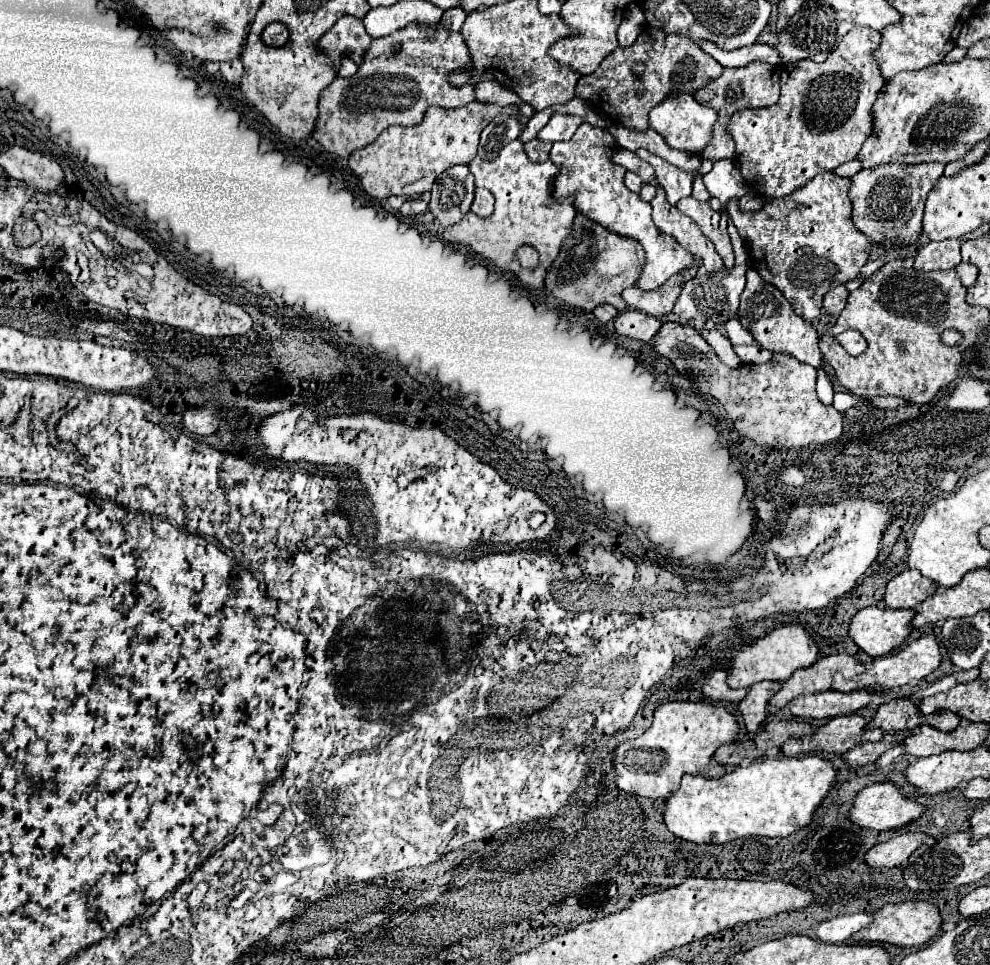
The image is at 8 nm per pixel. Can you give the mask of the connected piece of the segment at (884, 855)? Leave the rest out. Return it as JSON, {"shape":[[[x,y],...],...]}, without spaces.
{"shape":[[[905,832],[887,842],[875,844],[865,854],[865,862],[871,868],[893,868],[893,866],[899,866],[901,862],[905,862],[909,858],[909,854],[913,850],[917,850],[921,844],[931,846],[931,844],[935,844],[935,840],[921,832]]]}

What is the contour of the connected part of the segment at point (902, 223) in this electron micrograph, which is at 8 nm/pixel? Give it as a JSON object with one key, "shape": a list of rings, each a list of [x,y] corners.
{"shape":[[[881,164],[871,170],[861,170],[851,178],[849,198],[853,202],[853,224],[863,232],[871,244],[885,246],[909,246],[923,234],[921,220],[927,200],[927,192],[943,176],[945,164]]]}

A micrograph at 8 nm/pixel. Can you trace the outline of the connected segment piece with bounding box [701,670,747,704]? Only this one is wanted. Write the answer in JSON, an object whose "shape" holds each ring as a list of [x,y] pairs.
{"shape":[[[715,670],[705,680],[705,684],[701,686],[703,696],[707,696],[711,700],[717,700],[717,702],[735,702],[735,704],[739,704],[745,698],[747,690],[733,690],[733,688],[729,688],[725,678],[727,678],[725,670]]]}

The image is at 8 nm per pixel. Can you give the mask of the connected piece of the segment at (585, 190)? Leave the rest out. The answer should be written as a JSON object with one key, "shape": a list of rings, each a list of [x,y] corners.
{"shape":[[[581,124],[569,142],[553,144],[551,160],[561,168],[555,180],[555,198],[573,196],[573,204],[579,212],[583,212],[589,220],[605,226],[607,230],[633,238],[641,242],[645,250],[645,264],[635,280],[635,286],[641,290],[659,290],[671,276],[681,274],[683,282],[691,280],[697,274],[701,262],[689,254],[687,250],[675,250],[677,242],[669,234],[661,234],[651,220],[651,204],[643,202],[637,194],[633,194],[625,184],[625,168],[611,162],[611,156],[619,150],[613,136],[591,124]]]}

